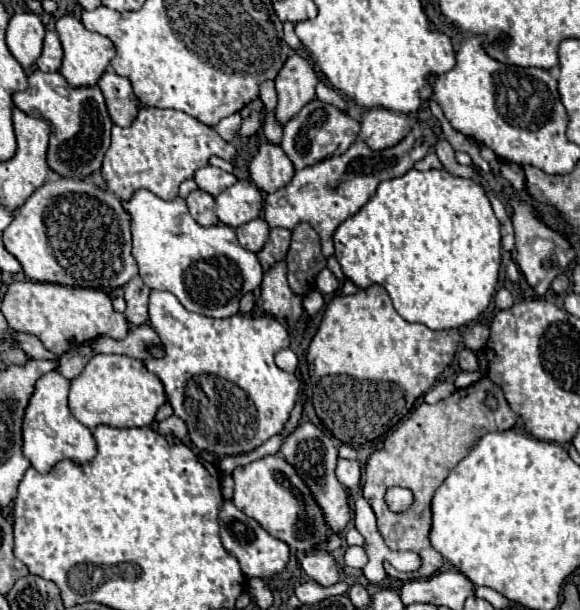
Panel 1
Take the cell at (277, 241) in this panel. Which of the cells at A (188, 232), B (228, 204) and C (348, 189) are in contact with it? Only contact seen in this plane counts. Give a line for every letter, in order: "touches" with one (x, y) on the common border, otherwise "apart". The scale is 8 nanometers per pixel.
A: touches (259, 262)
B: apart
C: touches (282, 227)

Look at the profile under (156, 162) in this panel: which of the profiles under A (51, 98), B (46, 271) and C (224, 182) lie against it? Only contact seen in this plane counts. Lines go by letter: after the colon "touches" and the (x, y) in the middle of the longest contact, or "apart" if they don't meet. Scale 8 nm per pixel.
A: touches (107, 148)
B: touches (111, 192)
C: touches (199, 168)

